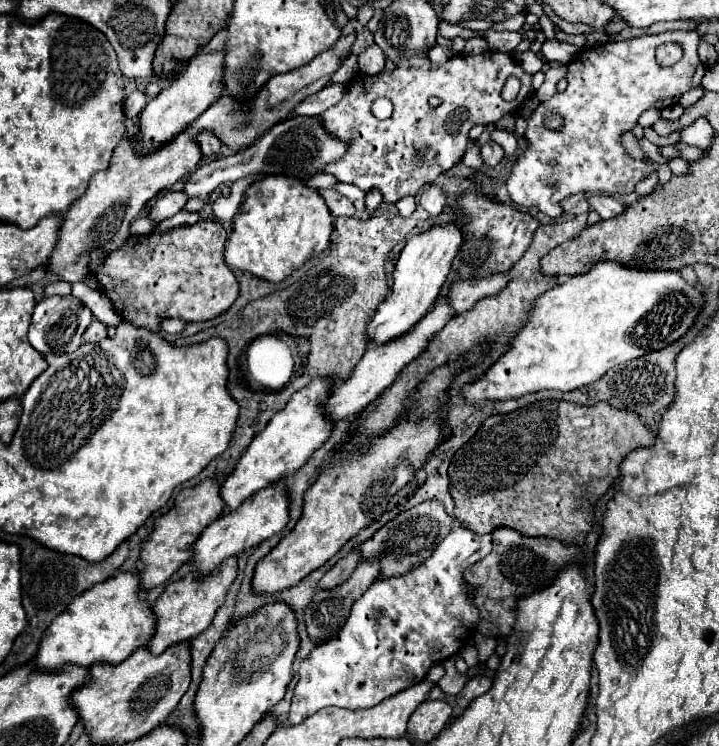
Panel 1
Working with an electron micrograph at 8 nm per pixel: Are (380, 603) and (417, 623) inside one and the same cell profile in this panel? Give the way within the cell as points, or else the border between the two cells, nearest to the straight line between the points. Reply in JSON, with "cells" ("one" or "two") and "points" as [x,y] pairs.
{"cells":"one","points":[[397,603]]}

